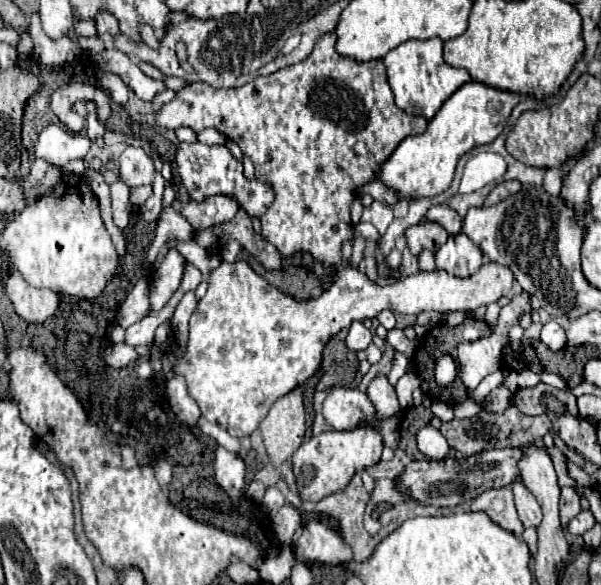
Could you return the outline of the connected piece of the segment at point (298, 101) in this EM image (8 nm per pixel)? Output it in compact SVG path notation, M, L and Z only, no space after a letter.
M334 33L322 35L308 59L284 67L268 77L256 77L242 87L212 89L206 83L186 83L180 91L176 91L176 97L156 113L156 121L166 129L188 125L194 131L202 131L212 127L236 141L240 149L254 161L258 179L268 179L276 193L274 203L260 219L262 235L282 255L308 251L324 267L338 267L342 263L340 245L354 233L352 225L348 223L350 205L358 197L358 189L378 179L382 161L388 161L390 153L394 153L402 139L424 133L428 127L424 117L412 117L394 105L394 95L388 85L382 61L356 63L348 57L340 57L334 51Z

